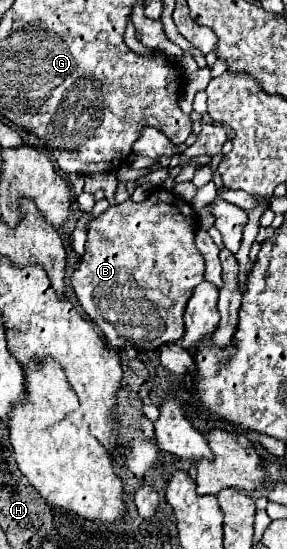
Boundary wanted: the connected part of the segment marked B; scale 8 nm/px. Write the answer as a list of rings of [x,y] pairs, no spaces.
[[[158,187],[154,189],[154,193],[150,193],[142,203],[134,203],[132,199],[124,201],[124,203],[118,203],[118,205],[110,205],[102,215],[98,215],[96,219],[92,219],[90,223],[90,229],[88,229],[88,241],[86,241],[86,253],[82,255],[80,259],[80,265],[74,269],[72,273],[72,287],[74,287],[74,293],[82,305],[82,309],[88,313],[88,317],[102,329],[108,345],[114,345],[114,347],[122,347],[122,345],[132,345],[136,349],[158,349],[160,345],[164,343],[174,343],[178,341],[182,335],[184,335],[184,309],[186,309],[186,301],[190,299],[190,293],[192,289],[204,281],[204,257],[202,253],[198,253],[196,245],[194,245],[194,235],[196,235],[196,225],[194,225],[194,215],[186,217],[182,211],[180,211],[180,199]]]

